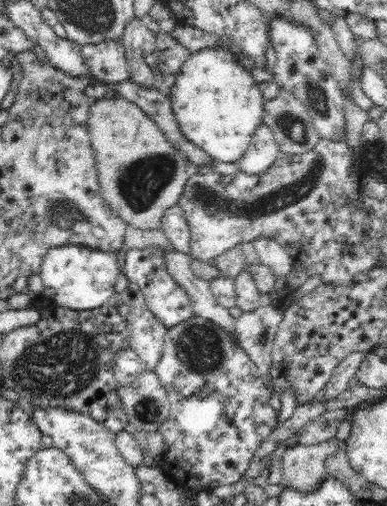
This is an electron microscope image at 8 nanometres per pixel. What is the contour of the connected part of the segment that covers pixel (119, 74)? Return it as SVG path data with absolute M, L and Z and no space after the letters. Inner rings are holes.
M117 38L82 45L82 55L92 76L100 82L123 82L129 78L126 50Z

